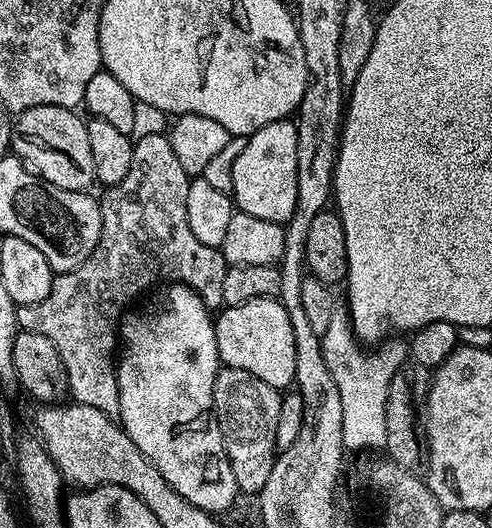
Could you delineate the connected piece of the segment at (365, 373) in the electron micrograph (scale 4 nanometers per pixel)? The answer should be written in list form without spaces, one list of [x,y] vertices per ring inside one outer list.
[[[342,303],[335,304],[331,322],[328,323],[328,331],[323,333],[322,337],[325,342],[328,342],[324,351],[326,362],[340,392],[343,408],[343,448],[348,451],[372,447],[385,448],[387,443],[385,412],[387,410],[388,384],[392,381],[392,375],[408,359],[407,344],[404,341],[388,339],[378,347],[380,348],[378,350],[372,353],[364,351],[361,342],[354,336],[349,308]]]

